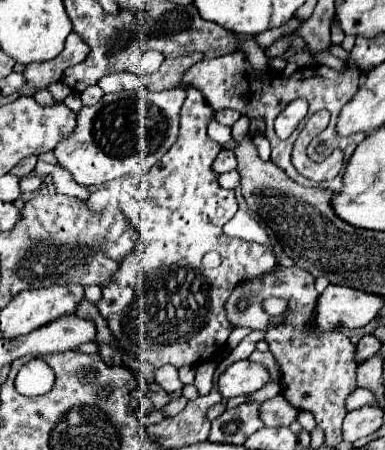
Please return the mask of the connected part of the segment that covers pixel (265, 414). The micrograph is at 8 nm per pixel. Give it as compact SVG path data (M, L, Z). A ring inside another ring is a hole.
M279 394L273 400L267 400L259 408L259 418L263 420L265 426L289 426L295 422L297 410L287 404L287 400Z

